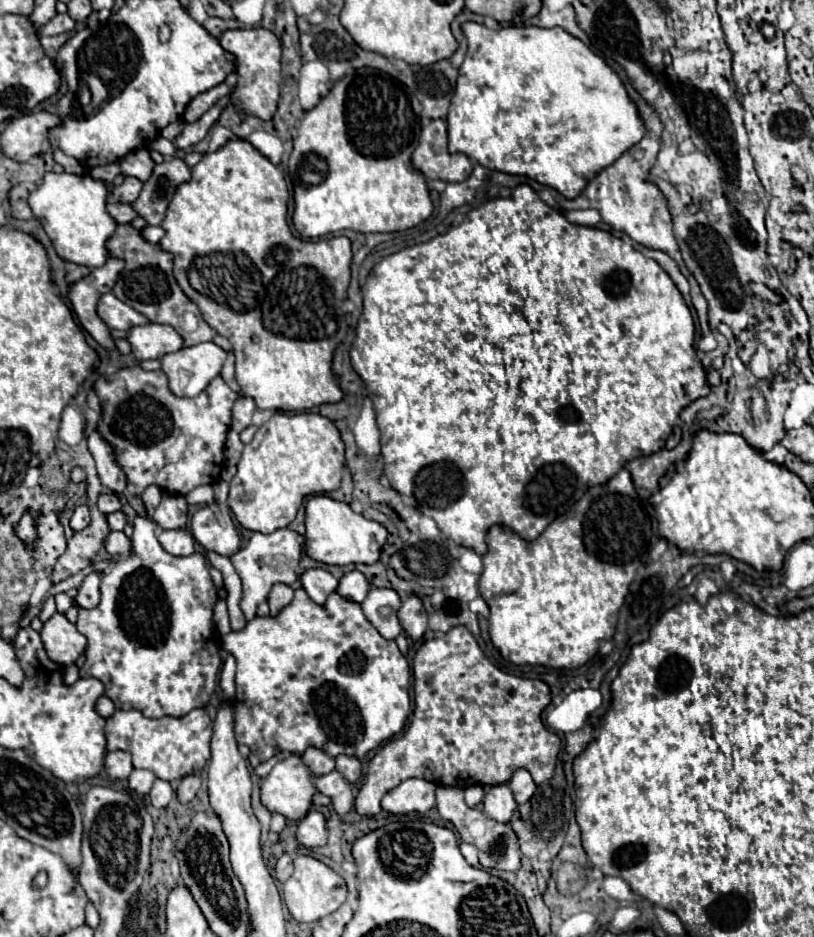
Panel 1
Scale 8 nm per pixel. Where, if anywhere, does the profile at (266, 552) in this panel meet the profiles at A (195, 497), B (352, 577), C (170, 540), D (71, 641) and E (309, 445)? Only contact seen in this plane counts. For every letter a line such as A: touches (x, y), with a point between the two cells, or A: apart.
A: apart
B: apart
C: apart
D: apart
E: touches (270, 532)

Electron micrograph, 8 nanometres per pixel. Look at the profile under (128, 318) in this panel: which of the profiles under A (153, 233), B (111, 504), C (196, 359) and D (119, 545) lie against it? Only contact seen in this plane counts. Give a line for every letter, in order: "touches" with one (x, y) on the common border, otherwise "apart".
A: apart
B: apart
C: apart
D: apart

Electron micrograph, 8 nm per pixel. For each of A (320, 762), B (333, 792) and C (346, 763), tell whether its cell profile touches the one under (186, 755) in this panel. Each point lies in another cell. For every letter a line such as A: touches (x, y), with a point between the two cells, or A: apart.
A: apart
B: apart
C: apart

